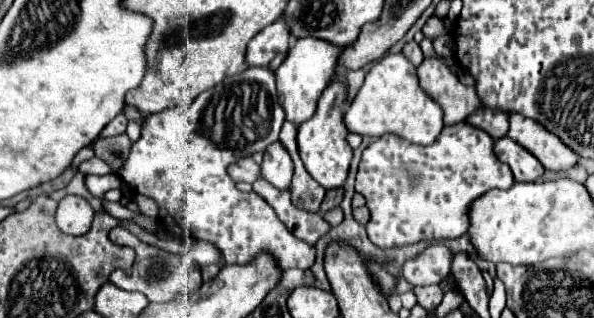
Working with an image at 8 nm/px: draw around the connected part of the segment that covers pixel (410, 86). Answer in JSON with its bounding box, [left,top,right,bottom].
[345,55,443,145]

